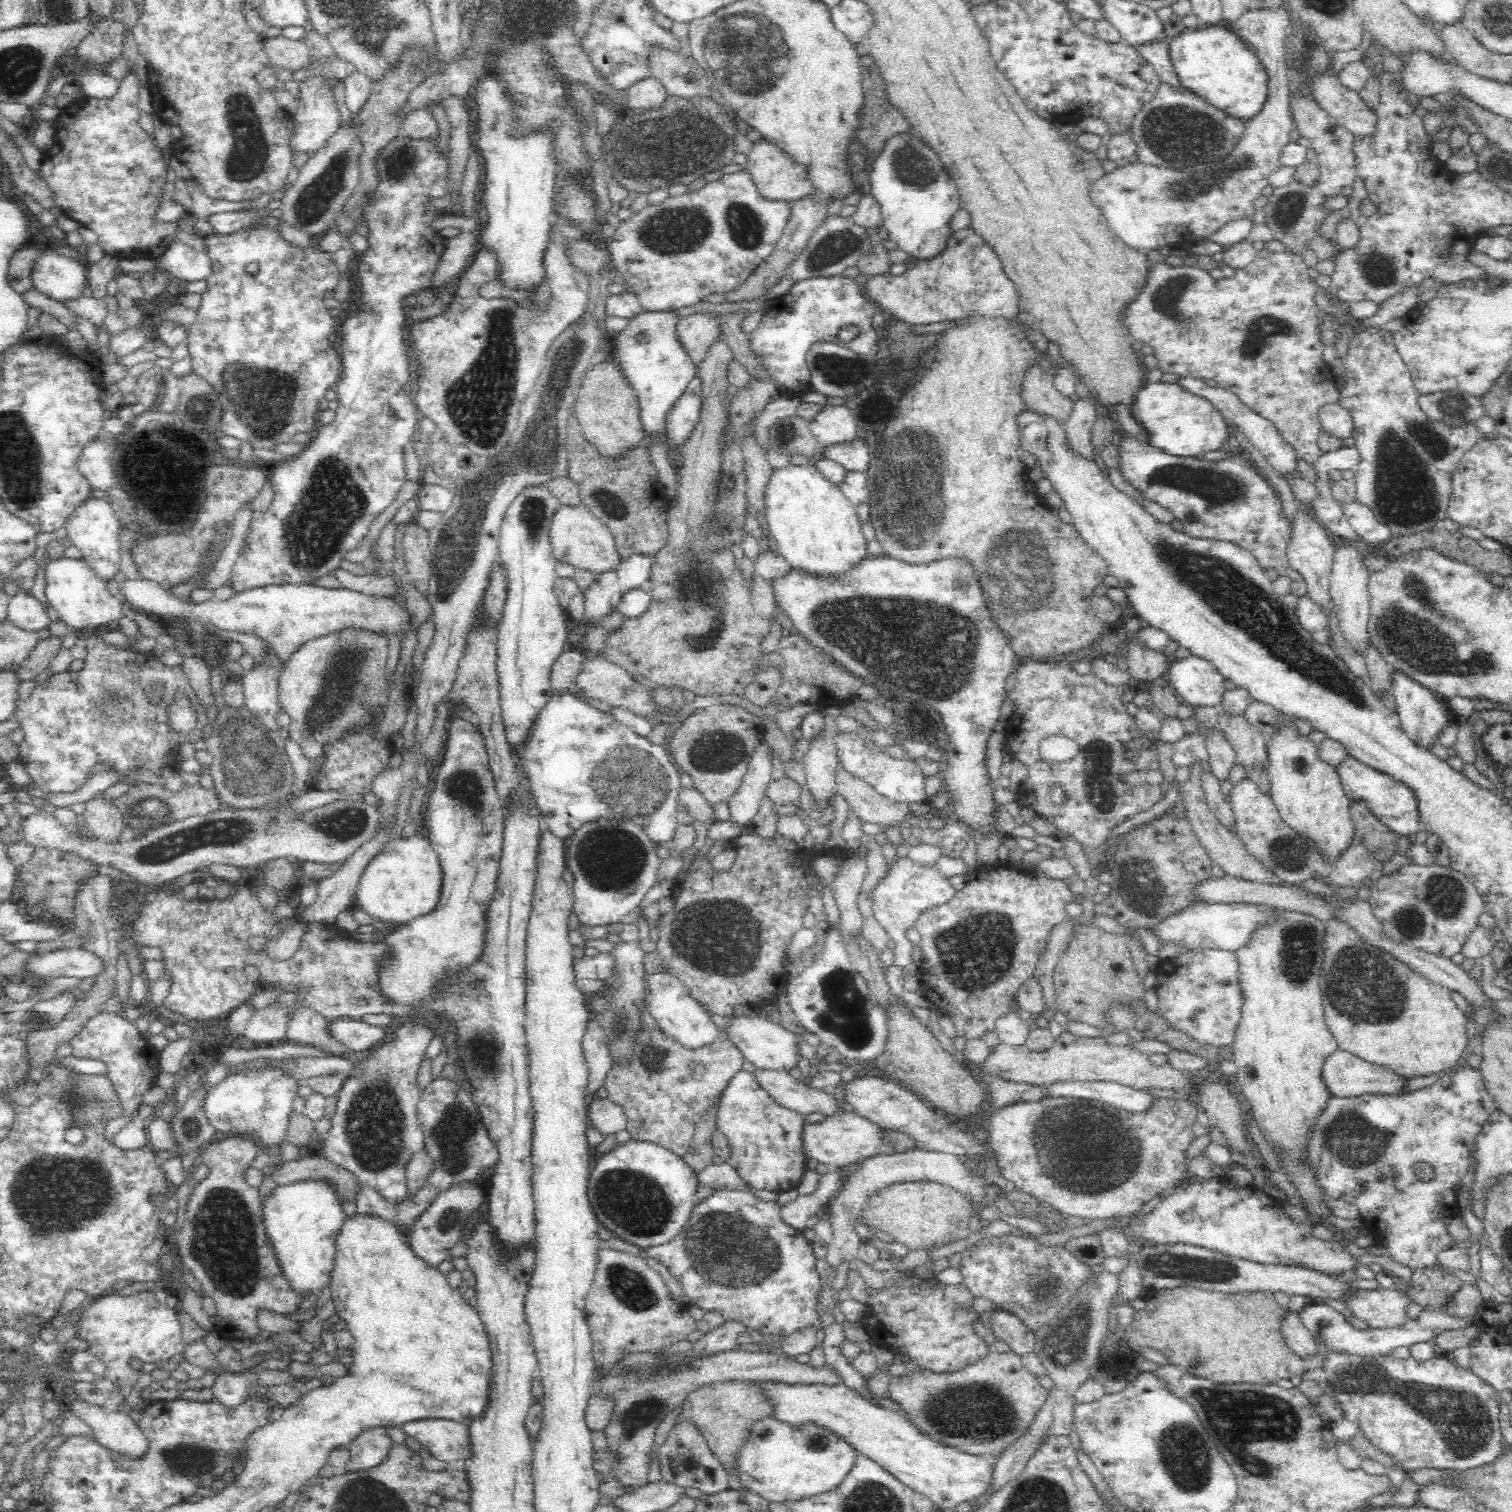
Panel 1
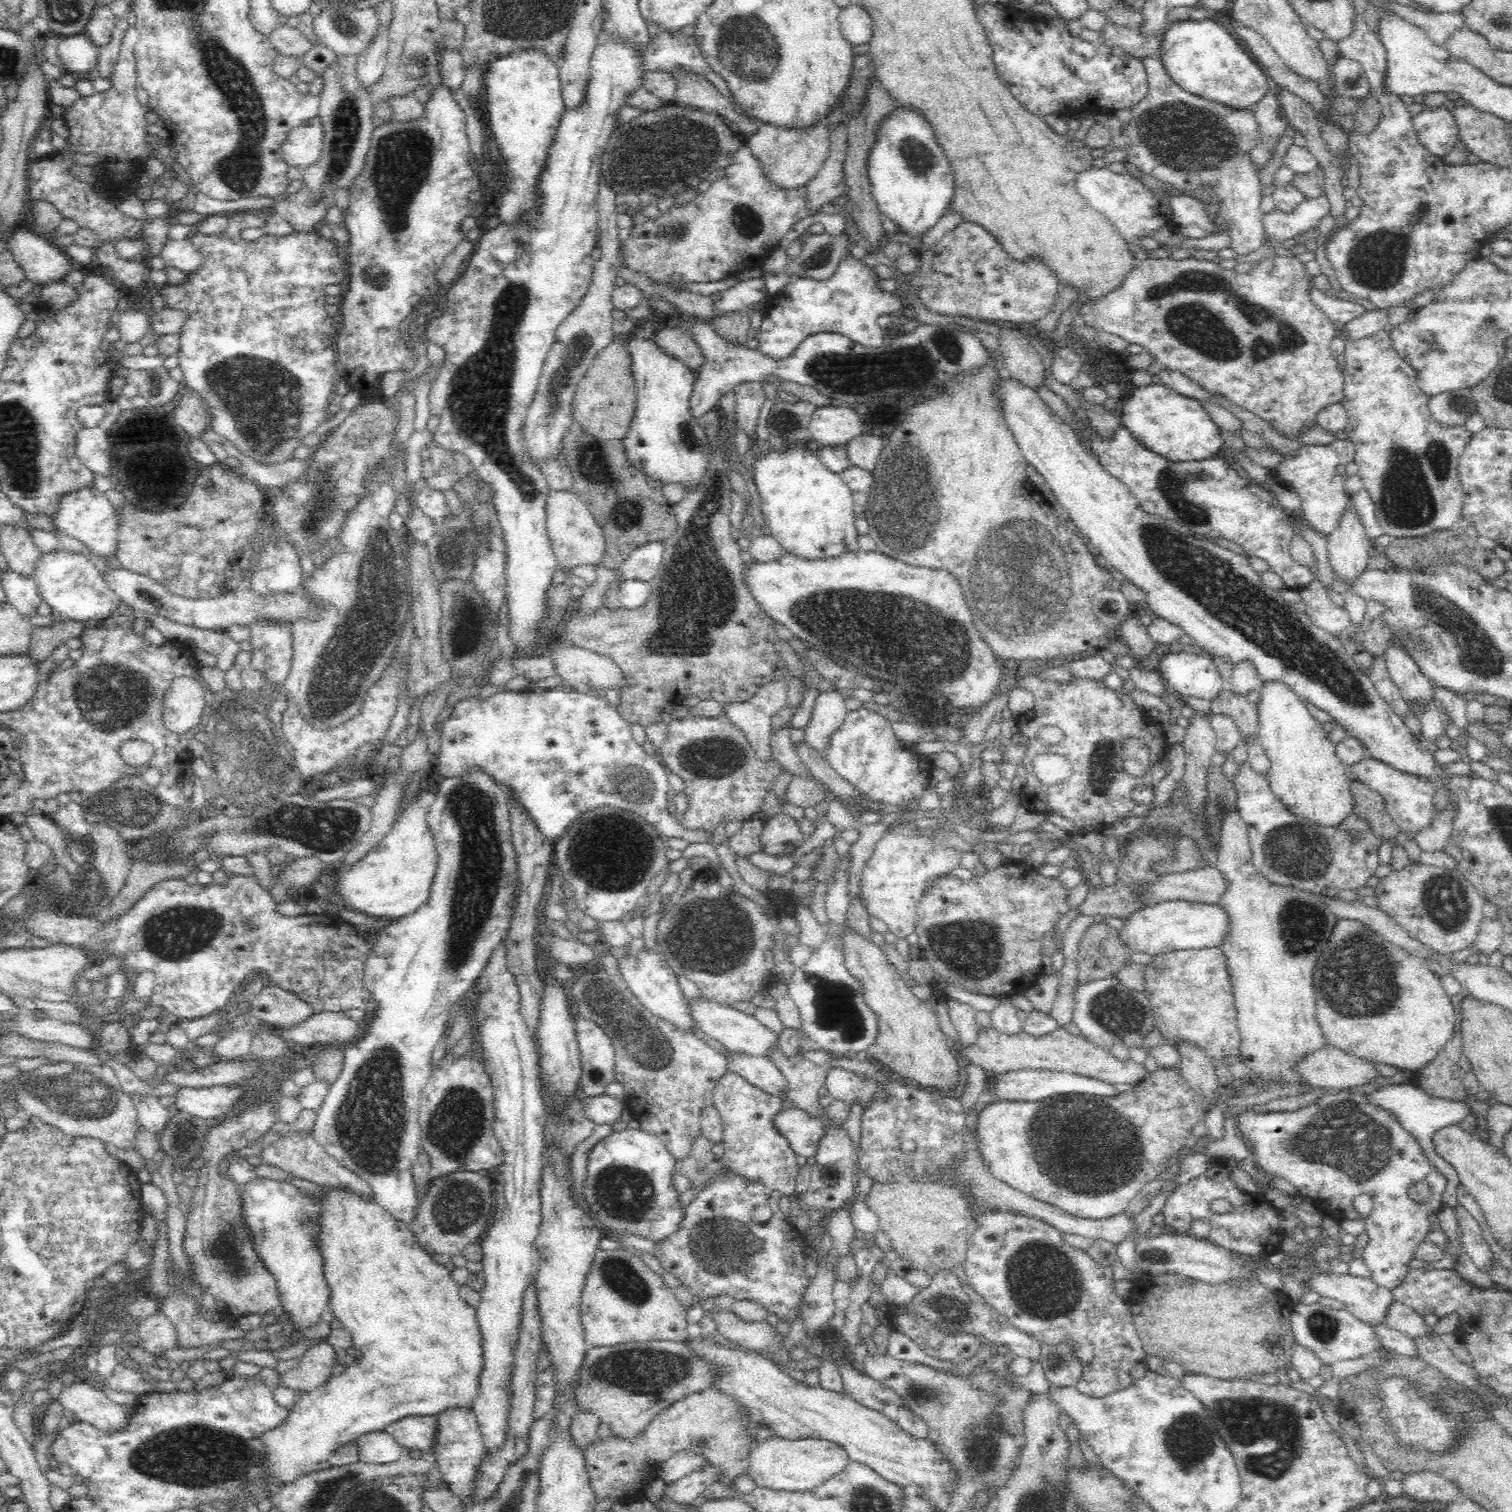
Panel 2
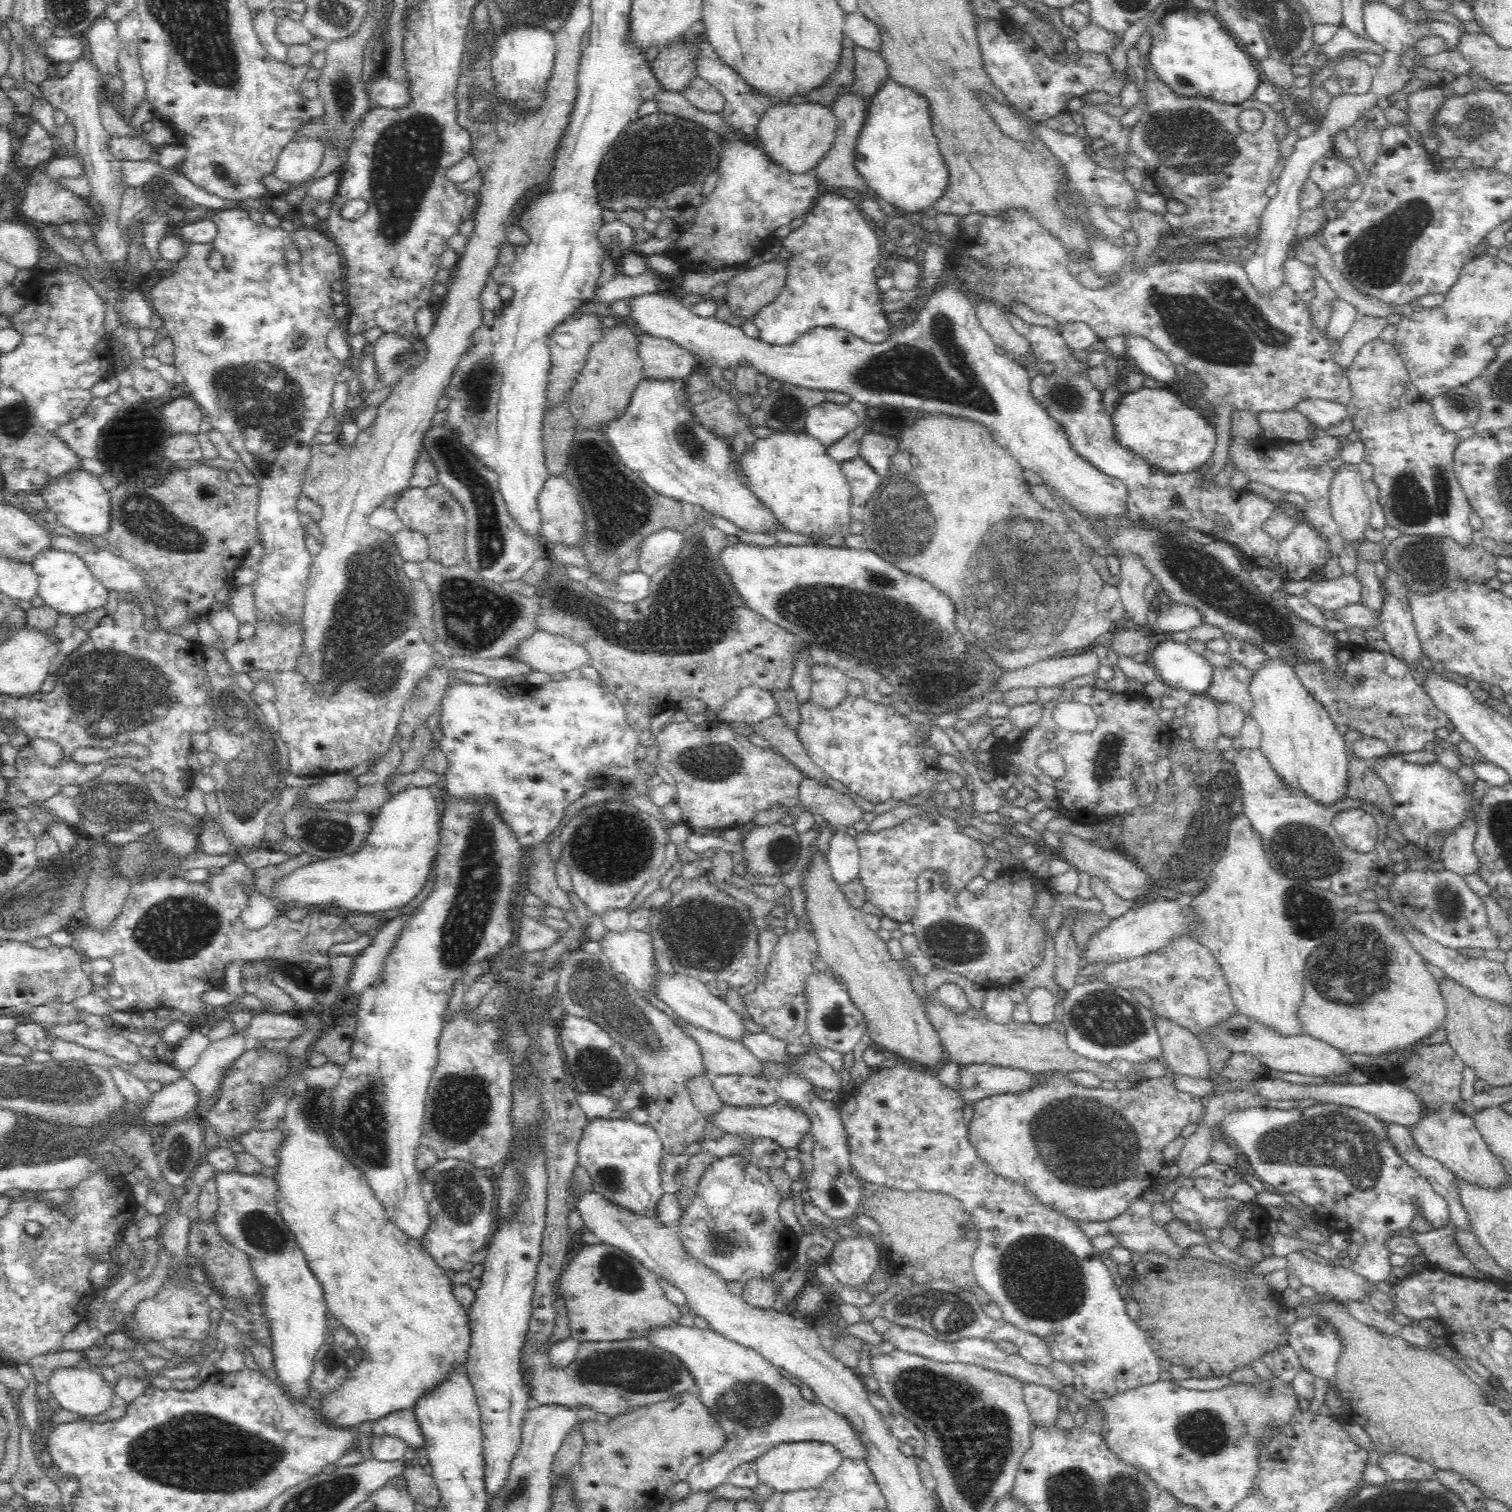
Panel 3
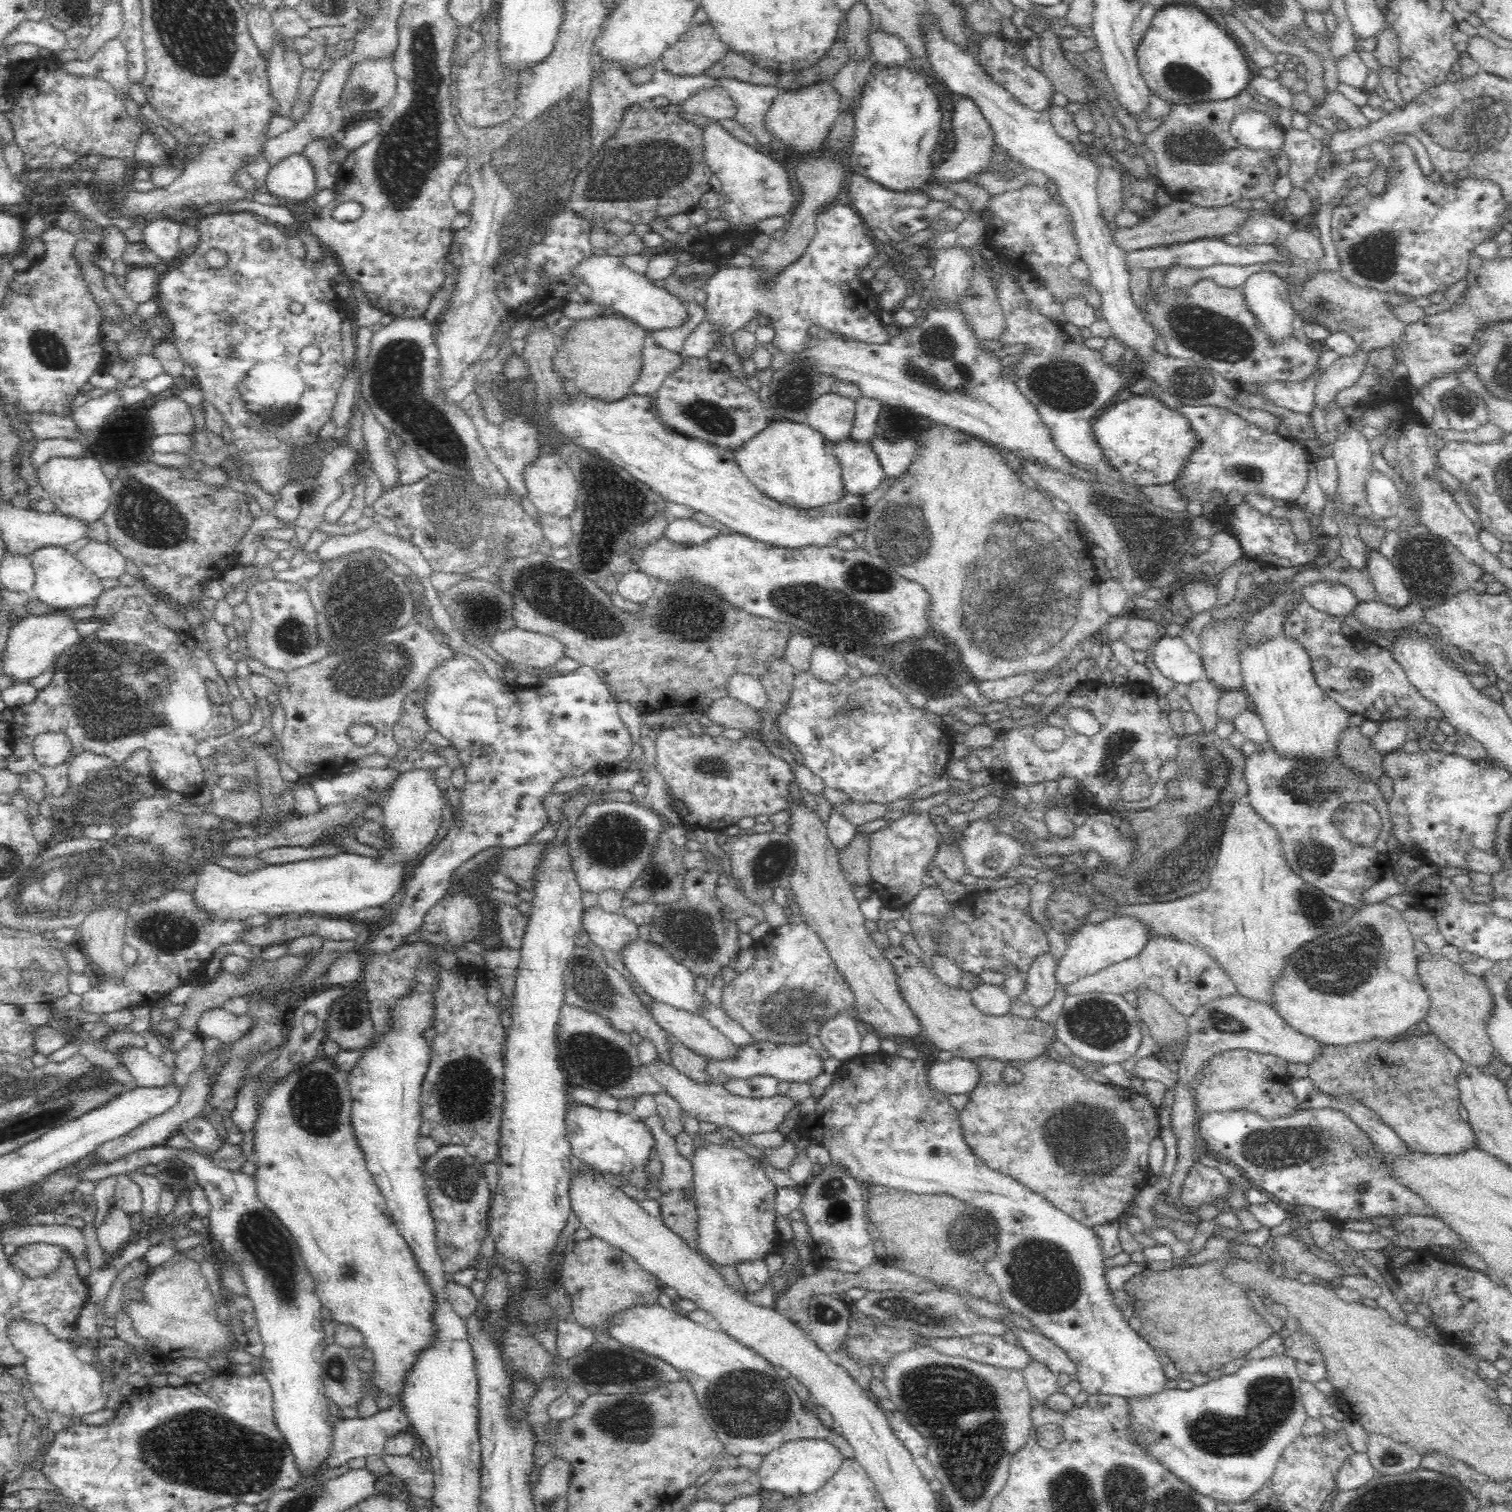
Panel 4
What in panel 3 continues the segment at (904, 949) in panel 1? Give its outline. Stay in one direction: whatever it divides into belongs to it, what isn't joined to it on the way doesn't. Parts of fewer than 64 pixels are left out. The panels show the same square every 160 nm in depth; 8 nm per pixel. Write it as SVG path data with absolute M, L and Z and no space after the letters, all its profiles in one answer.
M934 813L920 814L907 818L904 822L884 828L877 834L858 833L855 842L860 850L860 867L858 881L864 887L866 901L880 909L883 916L890 918L900 924L911 922L914 919L917 908L917 879L920 874L926 870L933 869L938 872L942 871L954 889L964 888L973 878L978 877L978 872L982 870L984 862L989 858L984 851L985 844L962 834L952 816L934 815Z

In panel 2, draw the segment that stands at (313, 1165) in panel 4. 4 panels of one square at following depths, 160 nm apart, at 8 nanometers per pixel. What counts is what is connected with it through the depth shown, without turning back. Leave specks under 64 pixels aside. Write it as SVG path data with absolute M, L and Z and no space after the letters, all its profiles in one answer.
M327 1187L325 1194L325 1196L320 1195L318 1199L324 1205L324 1212L320 1218L320 1249L324 1255L324 1275L330 1287L328 1309L352 1336L352 1347L357 1351L357 1359L346 1370L339 1372L339 1375L331 1376L322 1386L297 1396L292 1408L288 1409L286 1418L274 1428L266 1429L266 1432L259 1436L259 1442L262 1443L263 1451L266 1453L264 1464L262 1464L264 1470L262 1470L261 1483L267 1493L272 1488L281 1490L298 1478L305 1478L304 1476L312 1470L312 1466L327 1462L332 1452L336 1452L341 1446L355 1441L367 1432L384 1430L388 1424L398 1422L406 1416L438 1416L438 1414L444 1414L446 1410L473 1410L475 1401L481 1396L479 1394L481 1374L485 1368L481 1324L478 1321L476 1307L470 1306L459 1296L459 1284L452 1280L451 1272L444 1265L438 1264L428 1252L422 1250L408 1224L396 1219L376 1201L368 1202L357 1194L348 1194L345 1190L331 1190Z

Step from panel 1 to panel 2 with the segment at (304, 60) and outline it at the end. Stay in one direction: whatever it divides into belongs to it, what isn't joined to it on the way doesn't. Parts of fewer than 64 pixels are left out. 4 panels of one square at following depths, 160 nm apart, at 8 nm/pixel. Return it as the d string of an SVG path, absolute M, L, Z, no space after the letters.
M287 24L278 25L267 39L278 55L282 54L294 60L302 58L313 45L298 28L291 28Z

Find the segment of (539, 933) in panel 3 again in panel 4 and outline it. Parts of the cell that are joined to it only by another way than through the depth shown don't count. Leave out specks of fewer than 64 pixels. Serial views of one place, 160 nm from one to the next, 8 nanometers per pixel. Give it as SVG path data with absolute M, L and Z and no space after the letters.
M497 902L495 905L498 926L498 936L503 940L506 947L520 949L524 942L524 934L528 928L529 918L518 912L516 907Z

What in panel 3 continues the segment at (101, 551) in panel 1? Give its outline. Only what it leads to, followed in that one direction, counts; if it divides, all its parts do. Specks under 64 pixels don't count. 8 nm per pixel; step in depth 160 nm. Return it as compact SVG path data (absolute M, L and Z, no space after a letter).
M84 469L74 474L56 478L41 492L47 509L54 512L57 524L70 528L72 532L82 533L92 540L103 540L110 528L111 499L109 491L100 484L100 479Z

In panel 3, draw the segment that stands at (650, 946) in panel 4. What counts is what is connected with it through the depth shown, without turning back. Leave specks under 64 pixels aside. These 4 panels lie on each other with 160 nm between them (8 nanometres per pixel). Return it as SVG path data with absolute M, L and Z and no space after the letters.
M662 974L659 981L658 998L665 1002L679 1016L691 1026L711 1032L720 1038L727 1038L734 1042L742 1040L751 1034L746 1028L742 1015L736 1013L726 1001L714 996L702 982L680 974Z

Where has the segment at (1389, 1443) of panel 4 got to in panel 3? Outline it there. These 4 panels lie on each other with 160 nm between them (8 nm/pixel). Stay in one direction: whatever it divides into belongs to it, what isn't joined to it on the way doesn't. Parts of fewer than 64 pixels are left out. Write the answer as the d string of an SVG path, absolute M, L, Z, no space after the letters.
M1382 1455L1378 1465L1386 1471L1388 1478L1394 1481L1430 1482L1430 1480L1436 1480L1436 1468L1410 1456Z

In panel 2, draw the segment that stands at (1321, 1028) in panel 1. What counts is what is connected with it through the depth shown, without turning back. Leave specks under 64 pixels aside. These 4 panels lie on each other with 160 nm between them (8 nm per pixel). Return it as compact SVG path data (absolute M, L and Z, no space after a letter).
M1228 809L1222 815L1220 823L1219 855L1214 867L1229 881L1229 888L1218 904L1231 915L1233 922L1230 923L1230 936L1224 940L1220 949L1226 953L1234 989L1240 1037L1237 1054L1249 1070L1250 1081L1262 1087L1263 1091L1265 1086L1284 1088L1284 1084L1290 1088L1302 1086L1304 1090L1310 1090L1310 1081L1300 1073L1298 1064L1328 1044L1316 1020L1314 968L1322 948L1326 948L1330 940L1337 919L1324 907L1326 896L1272 885L1256 871L1251 862L1247 824L1241 819L1238 811Z

